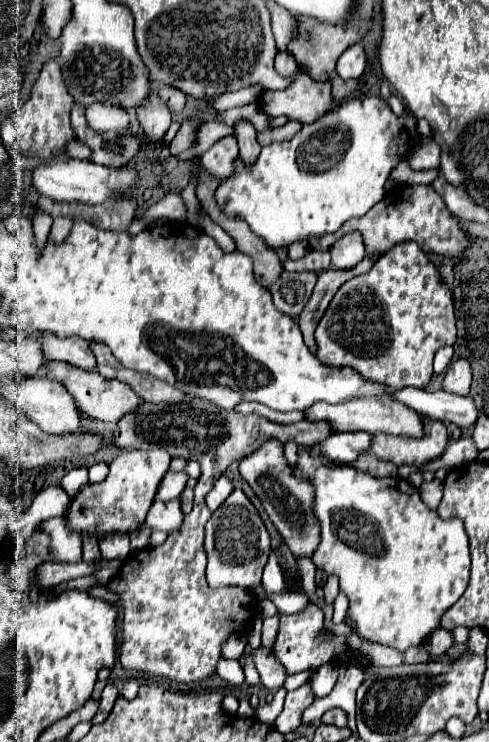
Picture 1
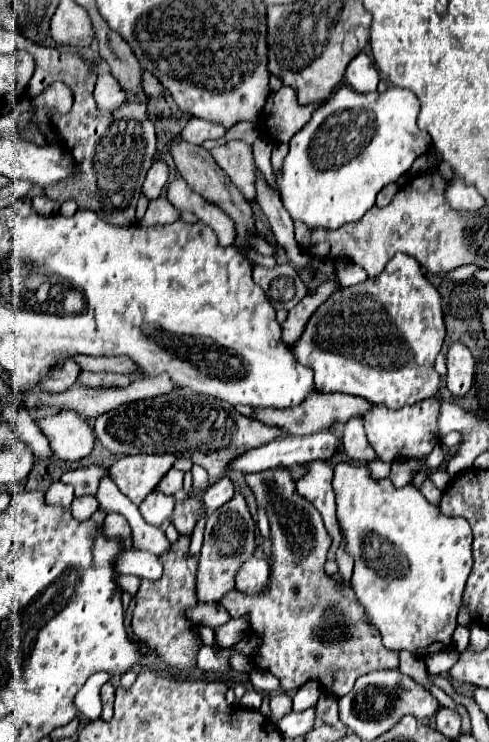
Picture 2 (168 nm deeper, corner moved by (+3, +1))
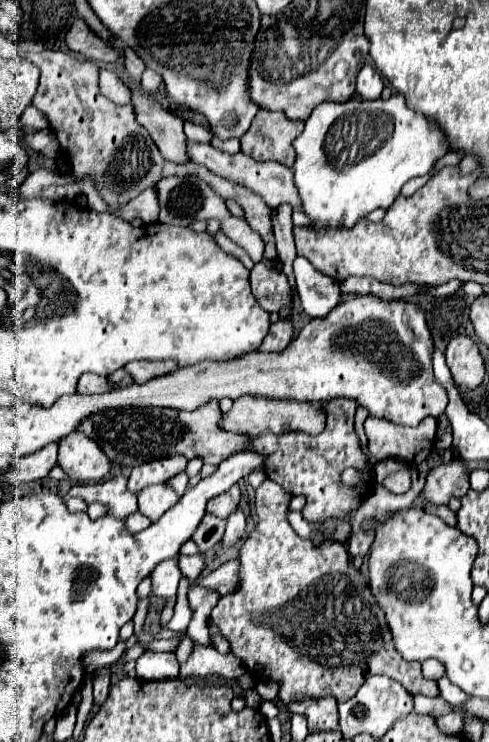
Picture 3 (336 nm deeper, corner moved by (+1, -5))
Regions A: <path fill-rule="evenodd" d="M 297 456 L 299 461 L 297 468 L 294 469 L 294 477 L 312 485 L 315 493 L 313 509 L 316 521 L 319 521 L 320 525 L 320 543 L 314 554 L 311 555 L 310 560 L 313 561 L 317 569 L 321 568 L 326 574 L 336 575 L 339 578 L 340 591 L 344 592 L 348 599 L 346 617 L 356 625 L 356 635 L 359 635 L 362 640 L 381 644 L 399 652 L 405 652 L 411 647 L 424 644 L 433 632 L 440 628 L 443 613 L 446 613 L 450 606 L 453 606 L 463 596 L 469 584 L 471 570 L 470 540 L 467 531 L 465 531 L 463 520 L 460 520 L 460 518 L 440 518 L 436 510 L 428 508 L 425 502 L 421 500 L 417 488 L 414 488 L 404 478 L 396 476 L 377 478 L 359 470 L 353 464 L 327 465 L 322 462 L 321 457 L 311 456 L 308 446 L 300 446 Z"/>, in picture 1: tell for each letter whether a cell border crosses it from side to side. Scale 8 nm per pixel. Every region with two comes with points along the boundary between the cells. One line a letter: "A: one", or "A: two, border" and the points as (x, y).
A: one

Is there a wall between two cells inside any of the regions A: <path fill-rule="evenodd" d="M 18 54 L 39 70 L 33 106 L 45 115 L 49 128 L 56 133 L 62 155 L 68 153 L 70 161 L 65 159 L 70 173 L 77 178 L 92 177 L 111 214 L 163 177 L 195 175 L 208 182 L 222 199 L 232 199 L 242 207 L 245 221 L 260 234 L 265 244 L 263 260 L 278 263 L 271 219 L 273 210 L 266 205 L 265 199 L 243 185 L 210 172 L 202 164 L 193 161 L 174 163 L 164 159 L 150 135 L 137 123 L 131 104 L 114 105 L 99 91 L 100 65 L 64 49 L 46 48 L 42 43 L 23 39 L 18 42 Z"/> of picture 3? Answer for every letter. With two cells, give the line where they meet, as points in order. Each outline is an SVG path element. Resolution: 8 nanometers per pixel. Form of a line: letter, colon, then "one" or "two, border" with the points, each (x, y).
A: one

